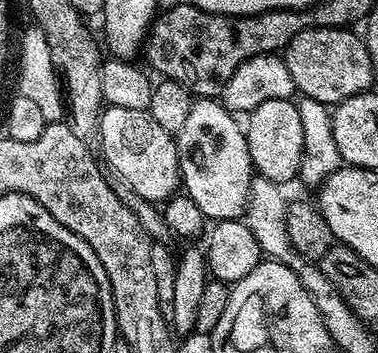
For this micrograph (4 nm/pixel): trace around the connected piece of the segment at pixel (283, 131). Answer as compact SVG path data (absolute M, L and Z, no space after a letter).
M274 99L257 105L245 123L251 166L262 178L280 185L294 180L301 169L305 133L301 130L301 113L291 99Z

